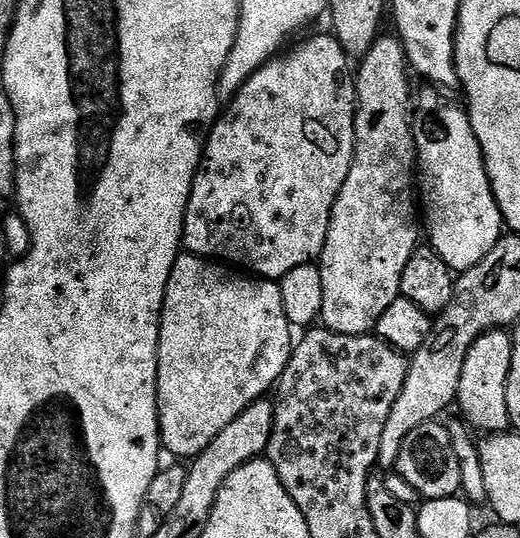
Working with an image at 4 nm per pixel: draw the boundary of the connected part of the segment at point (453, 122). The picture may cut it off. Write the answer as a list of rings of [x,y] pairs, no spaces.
[[[426,86],[415,96],[415,107],[411,113],[413,121],[413,145],[417,147],[416,167],[419,169],[419,200],[423,205],[423,232],[429,235],[428,243],[443,262],[454,273],[466,272],[471,266],[483,262],[487,254],[502,238],[503,221],[489,175],[485,169],[485,159],[475,138],[475,130],[469,121],[468,111],[460,103],[448,100],[444,91]]]

